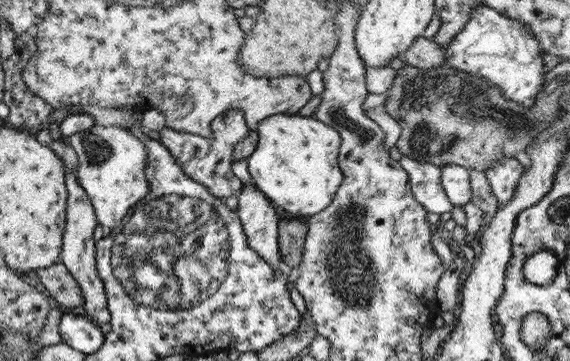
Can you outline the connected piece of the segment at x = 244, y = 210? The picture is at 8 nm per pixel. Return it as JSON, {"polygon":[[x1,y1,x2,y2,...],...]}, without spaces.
{"polygon":[[245,183,240,185,241,191,236,198,238,199,238,207,235,210,242,227,246,244,262,259,270,268,277,269,278,263,281,261,277,244,277,224,281,217,274,212,274,207,264,197,254,184]]}

